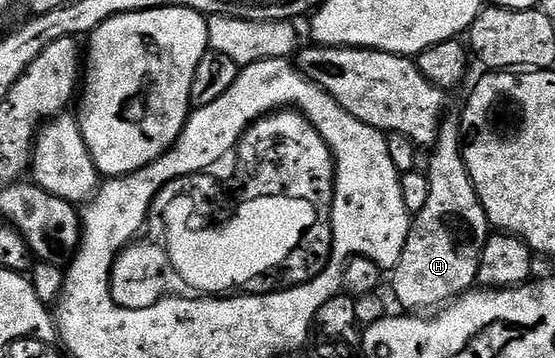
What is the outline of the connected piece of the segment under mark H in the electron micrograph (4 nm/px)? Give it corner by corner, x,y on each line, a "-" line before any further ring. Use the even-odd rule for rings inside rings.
447,121
440,126
429,156
423,208
414,212
401,261
397,261
390,272
391,291
396,301
403,306
400,308
411,313
442,308
472,290
477,283
482,250
489,236
487,214
463,160
458,122

